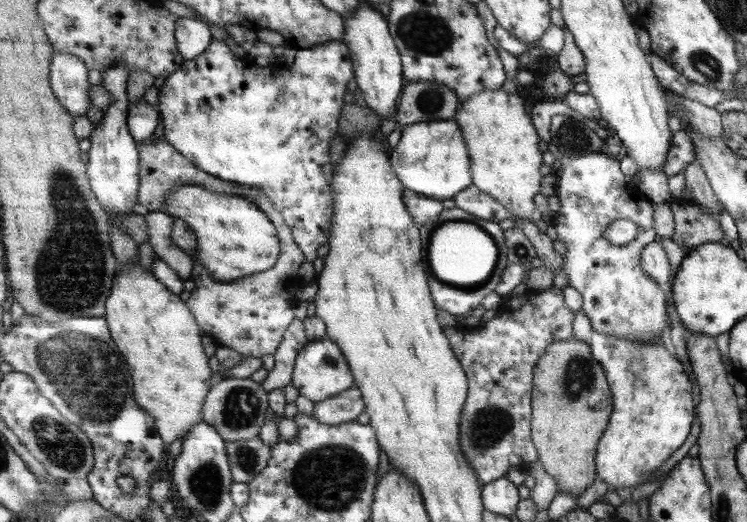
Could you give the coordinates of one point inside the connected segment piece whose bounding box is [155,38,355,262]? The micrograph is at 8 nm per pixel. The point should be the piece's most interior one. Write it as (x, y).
(268, 127)

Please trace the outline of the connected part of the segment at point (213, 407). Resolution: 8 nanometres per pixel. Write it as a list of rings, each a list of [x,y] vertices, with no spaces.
[[[225,378],[217,380],[208,392],[202,422],[211,426],[223,442],[233,442],[258,436],[258,429],[270,417],[270,413],[267,392],[261,388],[258,379]]]

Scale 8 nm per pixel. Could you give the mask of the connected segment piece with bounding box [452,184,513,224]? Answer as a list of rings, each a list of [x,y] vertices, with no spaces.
[[[472,184],[453,196],[454,206],[478,219],[499,223],[513,218],[492,196],[477,190]]]

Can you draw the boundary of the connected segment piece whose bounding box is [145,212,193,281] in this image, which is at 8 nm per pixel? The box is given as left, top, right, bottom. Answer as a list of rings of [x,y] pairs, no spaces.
[[[163,212],[148,213],[145,224],[149,232],[147,244],[151,246],[156,257],[163,260],[171,270],[175,270],[182,281],[188,280],[193,263],[187,253],[171,242],[172,218]]]

